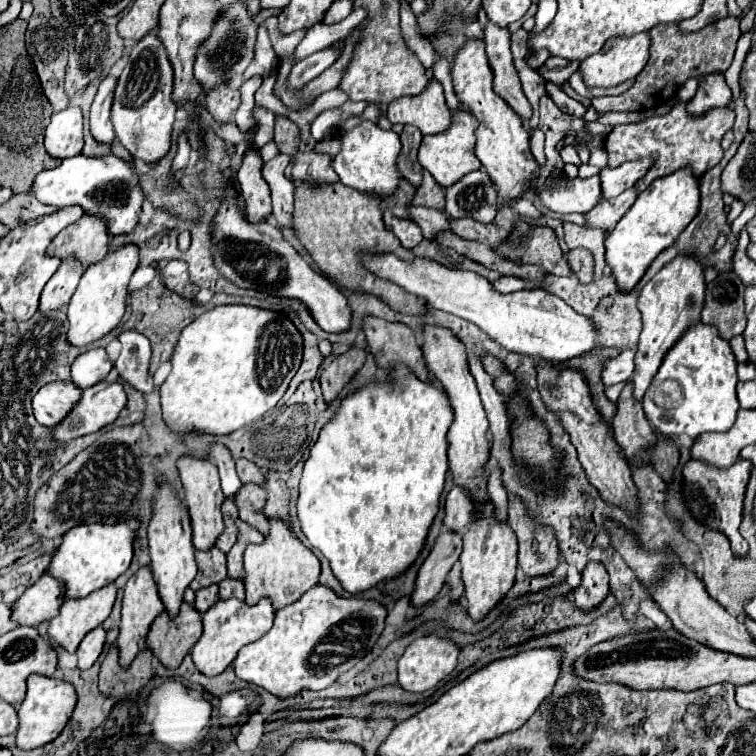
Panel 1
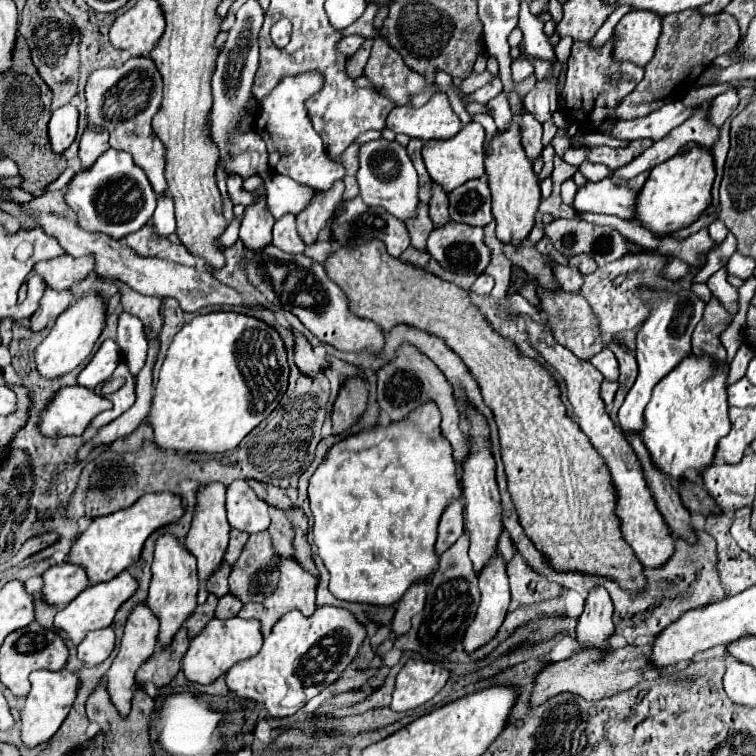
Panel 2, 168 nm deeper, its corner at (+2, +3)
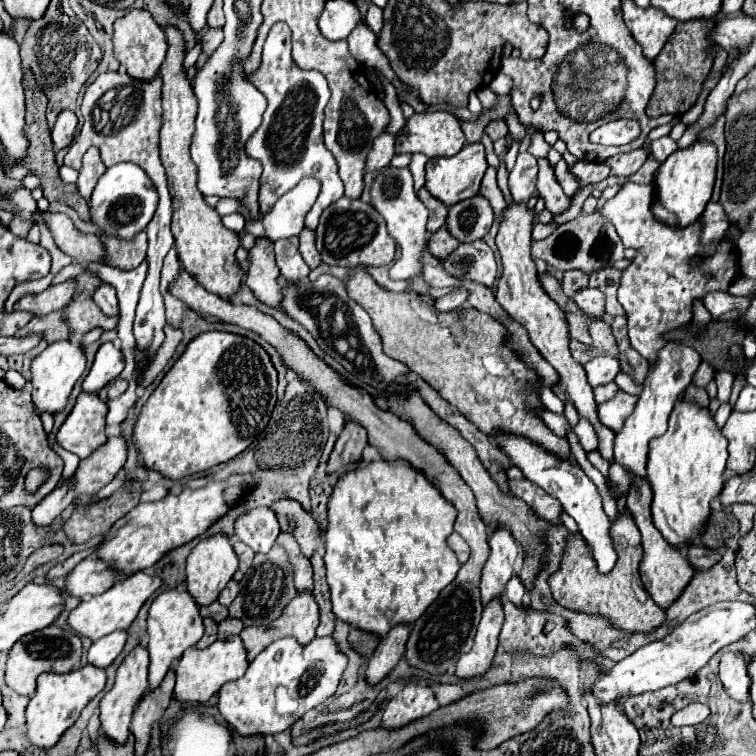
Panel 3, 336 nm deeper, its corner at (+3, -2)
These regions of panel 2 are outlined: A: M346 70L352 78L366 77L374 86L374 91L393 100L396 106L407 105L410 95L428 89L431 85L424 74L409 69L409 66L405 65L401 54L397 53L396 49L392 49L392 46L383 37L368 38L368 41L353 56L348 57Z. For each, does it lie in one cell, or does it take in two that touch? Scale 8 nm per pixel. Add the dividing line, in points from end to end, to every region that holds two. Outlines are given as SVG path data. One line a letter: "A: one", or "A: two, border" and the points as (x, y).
A: two, border (374, 38), (369, 56), (364, 65), (363, 75)

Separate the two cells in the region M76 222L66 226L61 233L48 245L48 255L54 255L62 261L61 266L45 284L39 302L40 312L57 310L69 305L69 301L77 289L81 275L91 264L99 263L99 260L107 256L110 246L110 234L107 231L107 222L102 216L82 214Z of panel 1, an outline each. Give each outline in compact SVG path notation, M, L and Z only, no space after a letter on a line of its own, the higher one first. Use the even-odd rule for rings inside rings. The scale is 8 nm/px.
M87 212L82 215L52 240L48 245L48 255L54 255L61 261L74 258L86 269L107 256L110 234L102 216L88 215Z
M74 258L64 259L60 265L41 292L40 312L57 310L69 305L81 275L86 270Z

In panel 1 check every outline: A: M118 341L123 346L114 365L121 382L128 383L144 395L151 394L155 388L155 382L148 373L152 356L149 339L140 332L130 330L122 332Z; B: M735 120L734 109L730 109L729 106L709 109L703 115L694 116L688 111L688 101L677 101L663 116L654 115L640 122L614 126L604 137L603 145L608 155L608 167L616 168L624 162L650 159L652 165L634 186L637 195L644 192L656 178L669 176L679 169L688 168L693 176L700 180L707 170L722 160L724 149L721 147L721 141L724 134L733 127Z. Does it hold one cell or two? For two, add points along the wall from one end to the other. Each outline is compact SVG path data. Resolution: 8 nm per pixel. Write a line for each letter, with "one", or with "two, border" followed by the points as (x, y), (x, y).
A: one
B: one

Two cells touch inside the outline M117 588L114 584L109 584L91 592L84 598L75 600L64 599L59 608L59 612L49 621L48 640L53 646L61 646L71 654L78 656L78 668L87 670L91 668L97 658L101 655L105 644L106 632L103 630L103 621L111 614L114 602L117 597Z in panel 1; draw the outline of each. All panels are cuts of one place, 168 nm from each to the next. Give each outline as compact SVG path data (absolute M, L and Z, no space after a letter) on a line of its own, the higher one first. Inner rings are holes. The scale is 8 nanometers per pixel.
M109 584L84 598L64 599L59 612L49 621L48 640L71 654L90 630L103 625L111 614L117 597L117 588Z
M102 626L90 630L87 635L84 636L82 642L77 647L76 655L78 656L78 668L81 670L87 670L91 668L97 658L101 655L103 645L105 644L106 632Z

